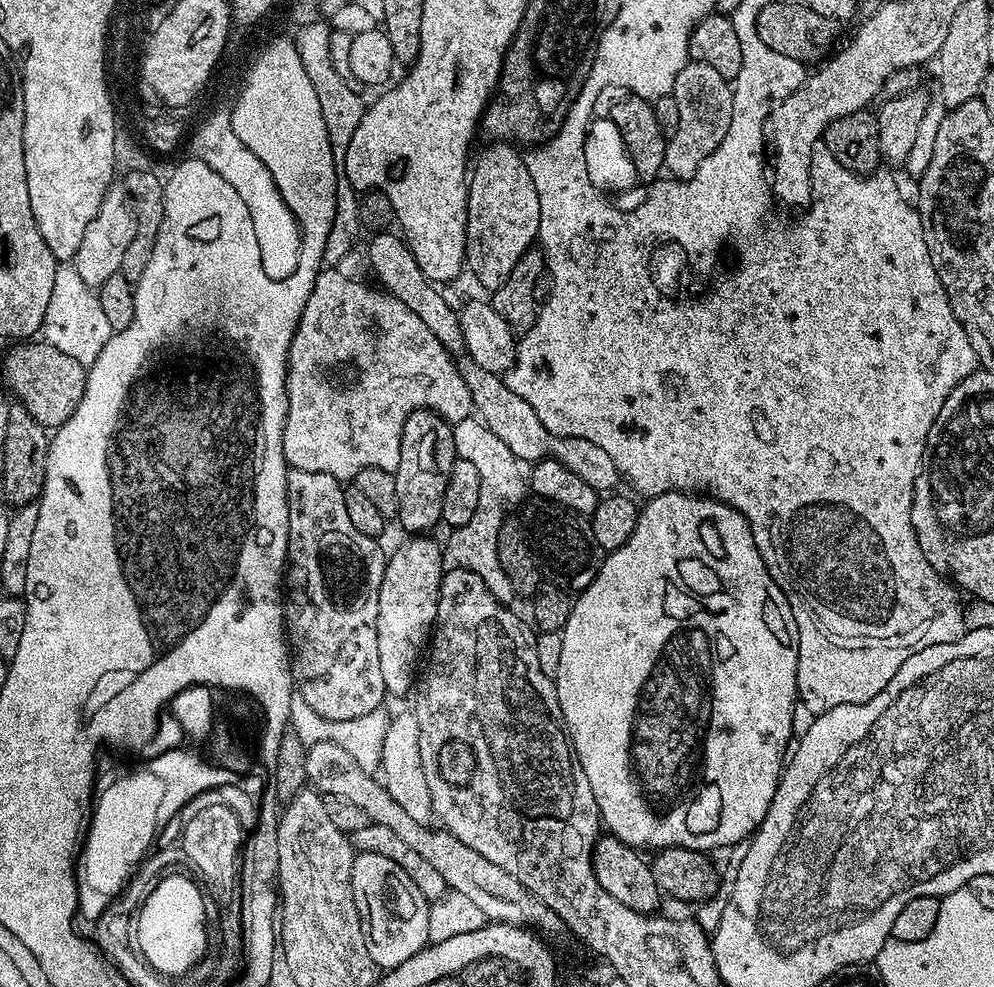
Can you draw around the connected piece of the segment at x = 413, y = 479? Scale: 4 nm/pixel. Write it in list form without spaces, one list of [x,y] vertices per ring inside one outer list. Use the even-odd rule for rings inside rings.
[[[418,408],[406,418],[400,439],[400,457],[395,470],[398,490],[398,520],[401,520],[412,534],[420,534],[423,528],[441,519],[440,503],[446,490],[448,472],[452,461],[457,459],[452,443],[453,425],[443,416],[428,408]]]

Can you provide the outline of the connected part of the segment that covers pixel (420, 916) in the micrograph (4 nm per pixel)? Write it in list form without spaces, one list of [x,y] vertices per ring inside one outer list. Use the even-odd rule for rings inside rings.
[[[360,852],[352,862],[352,893],[358,910],[358,918],[362,926],[362,934],[366,940],[366,950],[370,950],[370,958],[374,958],[377,969],[391,970],[402,962],[418,954],[429,943],[428,939],[428,905],[430,901],[418,890],[418,886],[390,858],[373,852]]]

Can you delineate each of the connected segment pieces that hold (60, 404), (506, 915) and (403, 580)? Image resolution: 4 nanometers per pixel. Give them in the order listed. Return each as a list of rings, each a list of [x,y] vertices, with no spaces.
[[[24,342],[12,346],[4,360],[4,380],[12,387],[15,399],[30,413],[43,428],[55,430],[61,428],[70,418],[82,400],[86,390],[88,374],[86,368],[74,358],[62,354],[61,350],[47,342]]]
[[[332,742],[308,744],[305,751],[305,774],[307,783],[313,789],[353,804],[358,811],[365,812],[368,815],[365,817],[373,824],[390,826],[390,830],[394,830],[398,838],[406,841],[412,849],[418,850],[418,854],[422,854],[422,858],[426,858],[426,862],[430,862],[430,866],[434,866],[434,870],[442,874],[445,885],[451,891],[466,894],[466,898],[477,903],[485,919],[532,928],[534,925],[550,928],[557,923],[558,918],[549,907],[536,895],[530,894],[512,874],[482,858],[476,851],[470,850],[466,842],[454,838],[454,834],[445,832],[443,827],[436,826],[436,829],[432,829],[428,824],[414,822],[414,818],[410,818],[410,814],[406,814],[406,810],[402,810],[402,806],[398,806],[394,798],[390,798],[387,787],[379,779],[376,781],[377,777],[373,773],[362,771],[354,758],[350,758],[350,754],[342,750],[342,746],[334,746]]]
[[[412,538],[405,548],[387,557],[384,577],[378,594],[378,658],[382,666],[384,691],[404,696],[413,691],[414,672],[412,667],[421,659],[436,619],[436,604],[440,601],[442,579],[442,548],[432,540]]]

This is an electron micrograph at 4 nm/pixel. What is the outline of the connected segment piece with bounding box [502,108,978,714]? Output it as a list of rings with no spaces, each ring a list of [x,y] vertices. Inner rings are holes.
[[[576,108],[576,120],[572,120],[572,128],[564,128],[564,132],[557,130],[556,133],[560,135],[560,140],[569,140],[568,144],[560,144],[560,148],[550,148],[545,142],[540,145],[544,152],[536,151],[536,156],[532,156],[532,160],[524,160],[530,170],[530,178],[534,178],[534,190],[538,190],[538,206],[540,207],[538,244],[542,249],[547,271],[549,273],[552,271],[552,293],[549,294],[548,301],[544,305],[543,303],[539,305],[531,328],[523,333],[524,341],[522,339],[519,341],[514,363],[510,369],[503,373],[504,385],[510,390],[514,390],[514,394],[526,398],[526,402],[530,402],[530,406],[534,406],[536,412],[553,412],[558,419],[564,420],[565,426],[568,427],[565,429],[571,435],[586,438],[590,442],[594,442],[594,446],[602,446],[602,450],[606,454],[610,454],[610,462],[614,462],[614,466],[621,477],[625,481],[629,480],[644,495],[644,498],[660,496],[663,492],[673,490],[707,490],[714,494],[715,499],[722,500],[732,508],[738,509],[748,519],[748,525],[754,534],[756,549],[760,557],[764,559],[764,565],[774,578],[774,582],[782,590],[782,594],[786,594],[786,598],[792,607],[794,622],[796,623],[796,649],[798,650],[796,690],[803,711],[805,708],[806,711],[812,712],[811,714],[819,714],[829,712],[831,708],[836,708],[839,704],[865,704],[870,702],[870,698],[877,696],[888,685],[890,678],[894,678],[894,674],[898,674],[898,670],[902,666],[902,662],[906,662],[906,658],[910,658],[916,652],[921,652],[924,648],[954,642],[966,631],[964,608],[962,603],[960,604],[959,598],[956,597],[957,589],[941,573],[937,572],[936,567],[928,561],[916,537],[916,531],[912,525],[912,491],[916,485],[916,475],[919,474],[920,466],[924,463],[926,455],[924,447],[928,441],[930,426],[934,426],[934,418],[938,418],[938,410],[942,410],[944,399],[950,394],[950,390],[954,390],[954,386],[958,386],[966,377],[977,371],[978,361],[970,338],[952,312],[948,295],[944,292],[934,262],[930,258],[930,250],[924,241],[924,224],[920,220],[919,211],[913,205],[911,208],[904,201],[903,194],[896,189],[895,178],[887,176],[884,170],[877,171],[870,176],[856,176],[850,170],[843,168],[834,158],[834,154],[830,154],[828,148],[817,146],[812,150],[812,198],[806,208],[808,213],[797,224],[792,224],[789,228],[782,229],[781,232],[765,231],[759,238],[753,239],[750,246],[744,246],[741,254],[742,262],[738,264],[733,273],[721,275],[718,279],[720,281],[712,289],[709,290],[708,288],[699,298],[693,299],[691,302],[681,302],[679,299],[661,295],[658,289],[653,287],[648,276],[644,276],[644,264],[640,264],[640,260],[632,260],[632,252],[628,252],[628,260],[624,260],[624,238],[618,238],[614,234],[602,234],[602,232],[598,234],[598,232],[590,230],[588,226],[584,226],[580,218],[576,220],[574,218],[576,214],[570,212],[570,202],[574,202],[570,198],[572,178],[574,176],[588,176],[587,166],[584,165],[583,142],[585,137],[580,135],[580,128],[576,128],[576,124],[580,124],[580,120],[584,120],[584,112],[589,112],[588,108]]]

